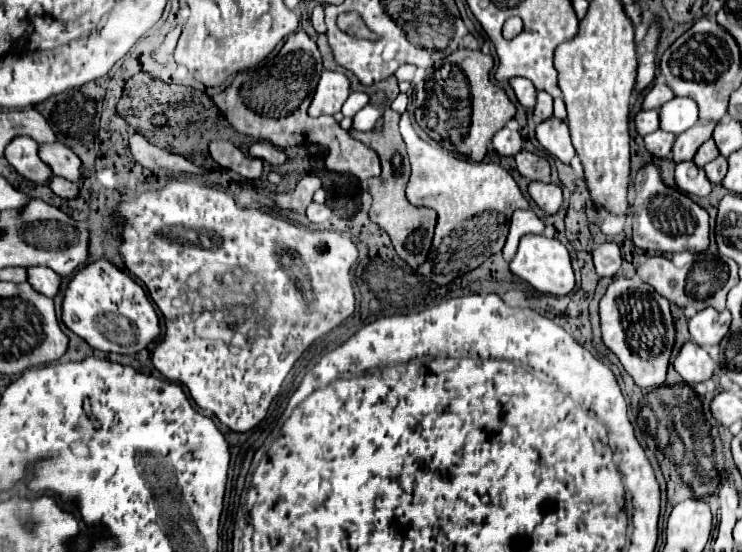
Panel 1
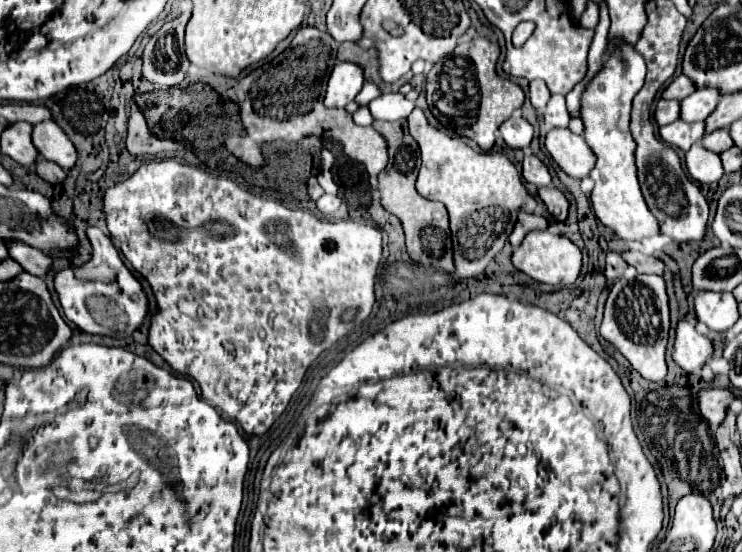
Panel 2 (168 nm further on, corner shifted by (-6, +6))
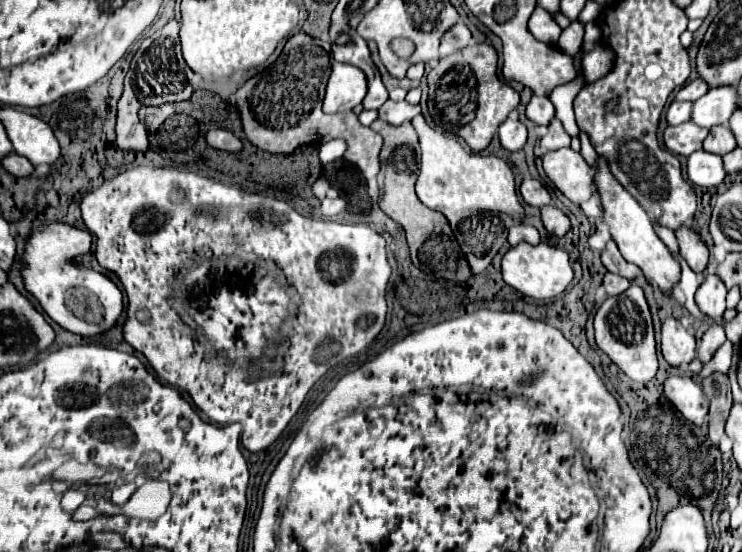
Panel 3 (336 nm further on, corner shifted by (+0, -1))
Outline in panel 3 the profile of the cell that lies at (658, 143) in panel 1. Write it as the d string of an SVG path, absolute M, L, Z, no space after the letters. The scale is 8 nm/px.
M682 123L678 127L666 127L664 131L664 145L674 155L692 155L694 151L702 149L702 141L706 139L708 129L702 129L694 123Z

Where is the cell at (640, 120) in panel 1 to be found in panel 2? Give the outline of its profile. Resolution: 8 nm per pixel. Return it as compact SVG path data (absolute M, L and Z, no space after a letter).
M658 100L654 118L656 118L658 126L664 126L664 124L678 120L680 118L680 102L678 100Z

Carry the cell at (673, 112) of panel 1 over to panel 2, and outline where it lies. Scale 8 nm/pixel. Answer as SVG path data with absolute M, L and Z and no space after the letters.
M700 88L680 102L682 104L680 118L686 122L706 120L706 116L710 116L712 110L716 108L718 100L720 100L720 92L716 92L716 88Z

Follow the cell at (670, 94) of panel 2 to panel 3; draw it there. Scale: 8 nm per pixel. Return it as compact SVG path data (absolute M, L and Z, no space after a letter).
M694 79L694 81L686 83L686 85L674 95L674 99L676 99L676 101L694 101L694 99L706 95L706 91L708 91L708 89L706 89L706 83L704 83L702 79Z

